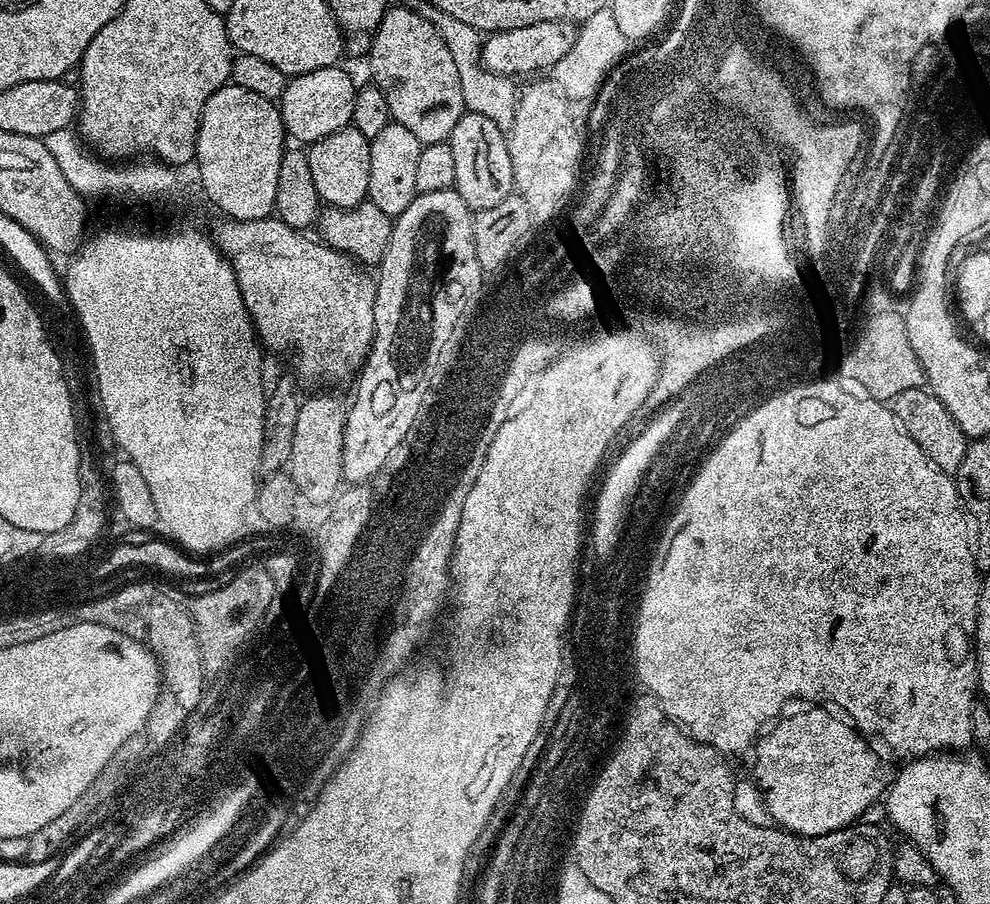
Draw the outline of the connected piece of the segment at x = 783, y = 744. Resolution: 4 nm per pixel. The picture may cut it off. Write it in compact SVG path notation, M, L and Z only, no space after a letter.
M824 706L805 708L808 708L805 712L796 712L793 716L785 715L777 719L757 739L754 745L756 784L764 795L764 804L768 807L769 814L776 819L773 821L785 832L794 832L797 836L821 836L857 823L863 817L860 815L879 796L881 799L885 795L886 780L884 784L884 776L880 773L880 760L876 757L875 750L847 719Z

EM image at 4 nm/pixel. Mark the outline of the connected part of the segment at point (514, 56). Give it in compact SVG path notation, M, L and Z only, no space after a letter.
M555 20L554 22L534 22L530 26L511 28L508 32L493 32L483 41L481 58L483 65L498 75L519 78L527 72L540 74L552 70L555 64L574 46L577 25L571 20Z

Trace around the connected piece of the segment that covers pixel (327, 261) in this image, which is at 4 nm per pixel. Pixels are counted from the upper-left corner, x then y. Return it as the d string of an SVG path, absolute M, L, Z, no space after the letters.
M269 218L267 220L229 220L221 219L221 224L216 229L211 229L210 235L212 243L216 249L232 261L232 269L238 282L238 290L242 290L242 302L246 302L246 310L252 319L252 325L256 327L256 335L263 347L268 348L293 348L296 351L296 372L295 375L301 381L313 380L316 384L340 384L343 380L351 381L364 367L364 361L368 358L368 351L372 348L372 339L374 338L374 302L376 301L376 282L370 275L367 276L365 269L351 256L344 252L339 252L328 247L327 243L319 239L311 240L308 234L305 234L299 228L286 226L278 218Z

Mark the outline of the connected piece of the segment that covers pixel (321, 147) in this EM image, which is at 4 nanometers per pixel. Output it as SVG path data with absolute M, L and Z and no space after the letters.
M353 126L338 130L307 149L314 190L329 208L353 208L368 200L370 186L370 140Z

